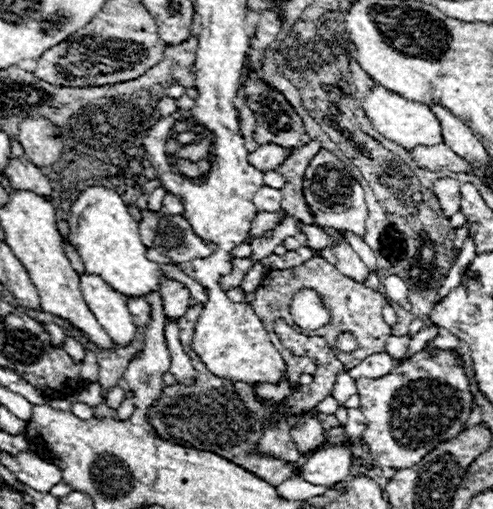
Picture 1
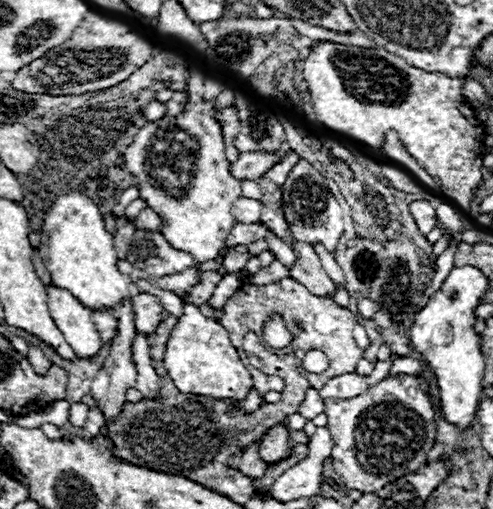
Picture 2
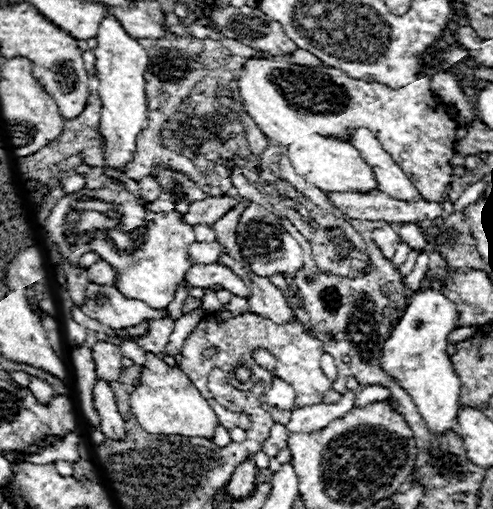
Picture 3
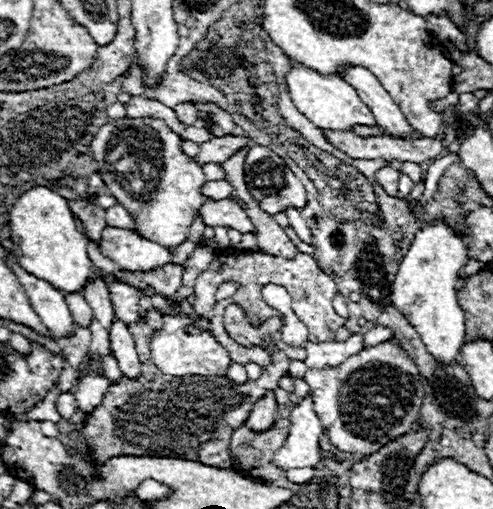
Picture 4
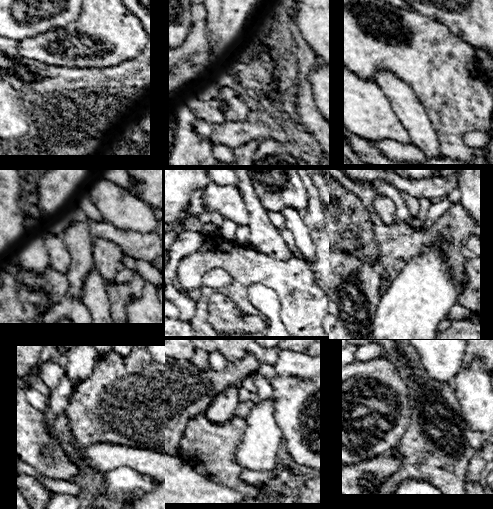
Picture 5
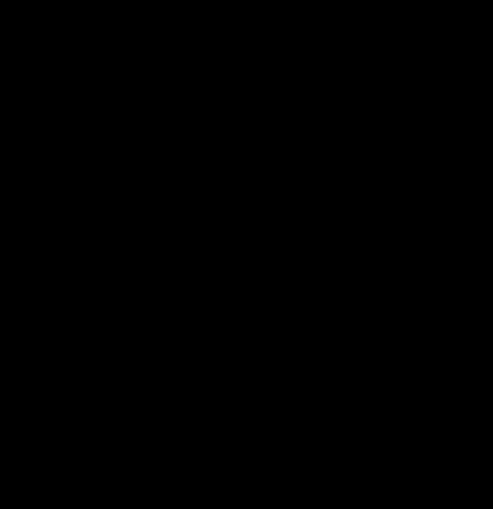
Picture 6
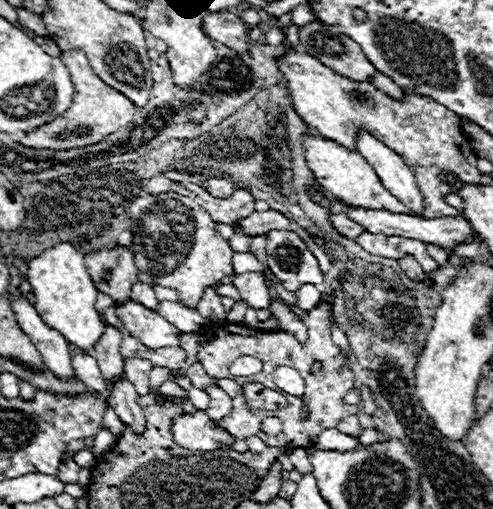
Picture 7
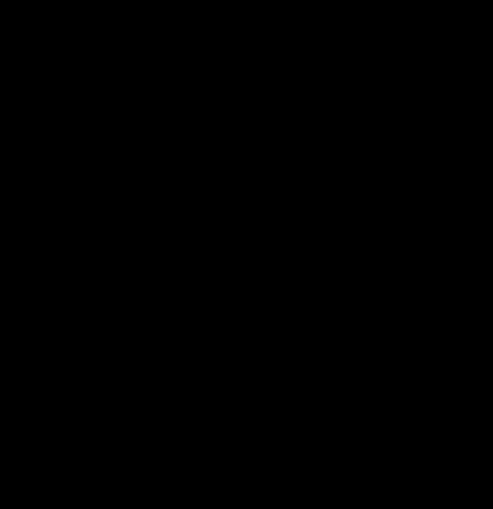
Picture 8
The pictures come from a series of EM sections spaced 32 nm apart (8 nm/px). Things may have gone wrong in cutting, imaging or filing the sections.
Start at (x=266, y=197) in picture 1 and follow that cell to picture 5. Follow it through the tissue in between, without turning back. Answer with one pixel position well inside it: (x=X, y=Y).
(x=222, y=176)

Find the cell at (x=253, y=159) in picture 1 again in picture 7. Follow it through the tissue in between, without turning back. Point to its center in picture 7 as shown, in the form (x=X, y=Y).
(x=261, y=222)

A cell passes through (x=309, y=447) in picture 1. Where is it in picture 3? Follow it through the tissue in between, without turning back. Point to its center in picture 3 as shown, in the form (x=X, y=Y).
(x=243, y=484)

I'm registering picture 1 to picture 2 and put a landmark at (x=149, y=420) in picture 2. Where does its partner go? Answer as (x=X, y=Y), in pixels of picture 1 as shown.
(x=183, y=402)

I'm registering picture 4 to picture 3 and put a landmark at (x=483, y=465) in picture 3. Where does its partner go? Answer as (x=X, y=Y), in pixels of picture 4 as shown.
(x=490, y=402)

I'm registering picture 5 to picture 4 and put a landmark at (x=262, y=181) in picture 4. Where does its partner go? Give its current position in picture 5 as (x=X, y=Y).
(x=266, y=177)

